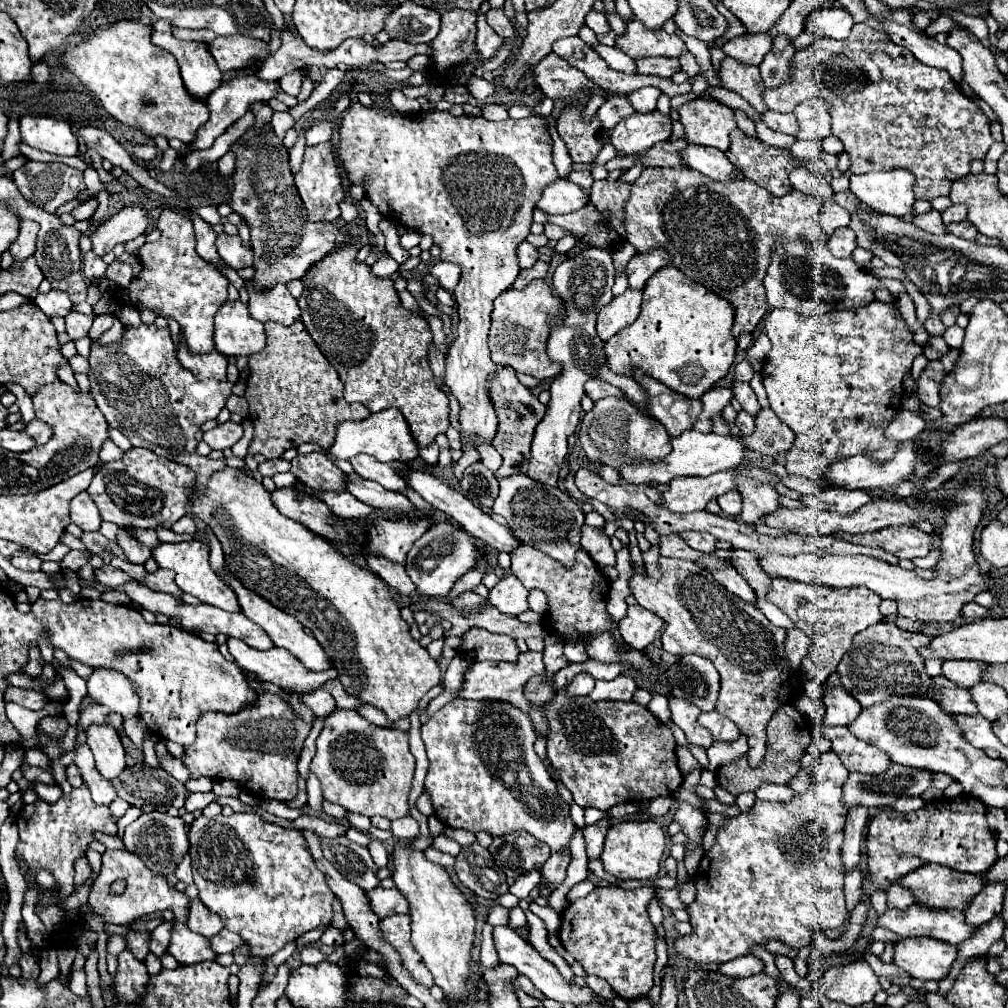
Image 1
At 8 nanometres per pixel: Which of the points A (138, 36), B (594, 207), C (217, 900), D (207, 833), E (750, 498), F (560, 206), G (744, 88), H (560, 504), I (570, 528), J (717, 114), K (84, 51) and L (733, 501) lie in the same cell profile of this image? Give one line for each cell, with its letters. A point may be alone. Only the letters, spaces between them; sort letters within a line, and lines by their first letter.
A K
B
C D
E
F
G
H I
J
L

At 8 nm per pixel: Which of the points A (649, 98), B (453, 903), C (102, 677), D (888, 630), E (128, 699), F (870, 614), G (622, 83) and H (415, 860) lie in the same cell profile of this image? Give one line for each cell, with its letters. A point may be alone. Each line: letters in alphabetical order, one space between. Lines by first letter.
A
B H
C E
D
F
G

